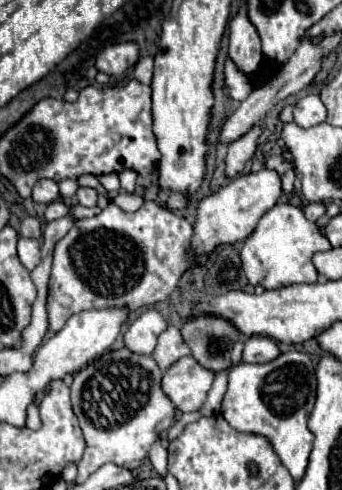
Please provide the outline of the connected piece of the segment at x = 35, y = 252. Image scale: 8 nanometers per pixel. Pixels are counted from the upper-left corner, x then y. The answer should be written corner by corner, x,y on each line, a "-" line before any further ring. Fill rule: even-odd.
19,238
19,242
17,242
17,252
19,252
21,264
23,264
27,270
33,270
33,268
41,262
41,256
39,256
39,242
37,242
37,240

